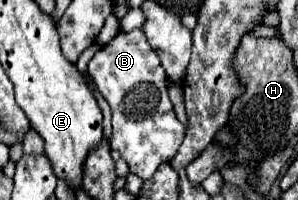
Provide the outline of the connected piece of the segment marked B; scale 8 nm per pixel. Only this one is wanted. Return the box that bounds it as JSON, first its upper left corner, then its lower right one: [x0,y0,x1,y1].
[89,30,185,180]

